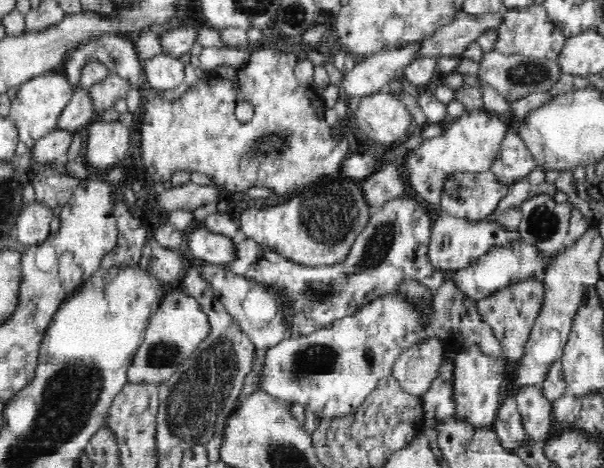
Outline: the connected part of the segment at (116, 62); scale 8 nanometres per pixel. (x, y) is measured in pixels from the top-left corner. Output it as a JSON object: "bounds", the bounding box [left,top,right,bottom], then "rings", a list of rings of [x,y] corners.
{"bounds":[62,36,143,88],"rings":[[[103,36],[87,44],[67,54],[68,58],[62,72],[66,73],[71,84],[80,82],[80,68],[84,62],[87,62],[87,58],[97,58],[108,67],[108,70],[115,71],[126,80],[132,88],[139,86],[139,82],[143,82],[141,80],[143,62],[139,60],[132,40],[117,36]]]}

